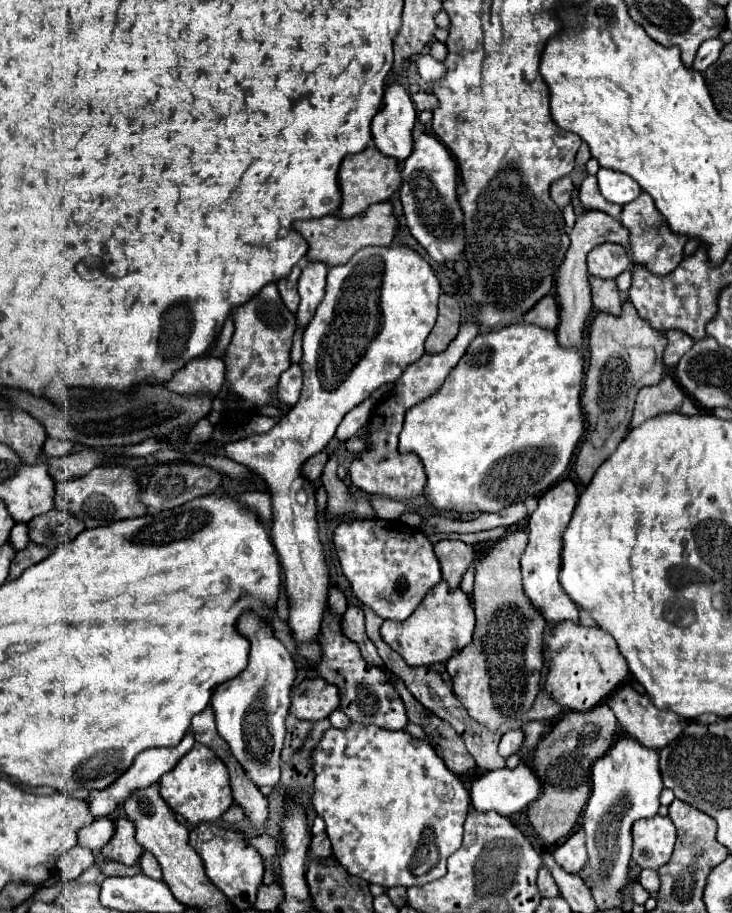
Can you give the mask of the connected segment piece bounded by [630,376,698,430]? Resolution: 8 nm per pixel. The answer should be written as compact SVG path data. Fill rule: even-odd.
M666 376L660 384L642 388L638 392L630 430L652 416L666 414L666 412L678 412L678 414L686 414L686 416L698 414L696 404L686 396L686 392L674 382L672 376Z

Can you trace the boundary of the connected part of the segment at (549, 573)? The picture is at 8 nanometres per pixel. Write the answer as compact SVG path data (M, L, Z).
M560 480L552 488L548 488L540 500L538 508L530 514L528 518L528 546L522 554L522 576L524 576L524 592L534 604L534 608L544 616L548 630L554 630L556 622L570 620L570 622L580 622L578 618L578 606L566 596L558 582L560 574L560 556L562 556L562 532L566 530L572 512L576 508L578 492L576 484L572 480Z

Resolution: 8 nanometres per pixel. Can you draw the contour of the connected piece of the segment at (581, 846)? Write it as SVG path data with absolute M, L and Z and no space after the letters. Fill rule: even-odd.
M582 828L578 832L574 832L564 844L560 844L552 856L554 856L556 864L562 866L566 872L578 874L586 866L586 860L588 860L586 836L584 836Z

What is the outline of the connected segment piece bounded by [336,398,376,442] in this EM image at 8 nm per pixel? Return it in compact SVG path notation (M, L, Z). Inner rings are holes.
M368 398L368 400L364 400L362 404L358 404L356 408L352 408L352 410L344 416L344 420L340 422L340 426L338 426L338 430L336 430L336 438L342 440L342 442L346 442L348 438L352 438L352 436L368 422L370 412L372 412L374 406L376 406L376 400L374 400L374 398Z

